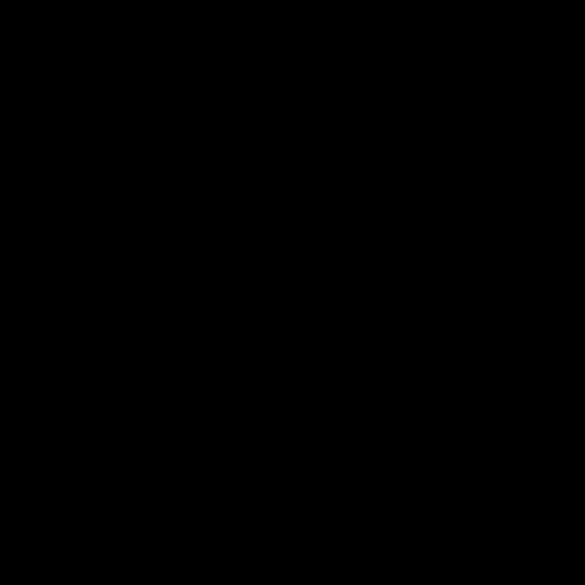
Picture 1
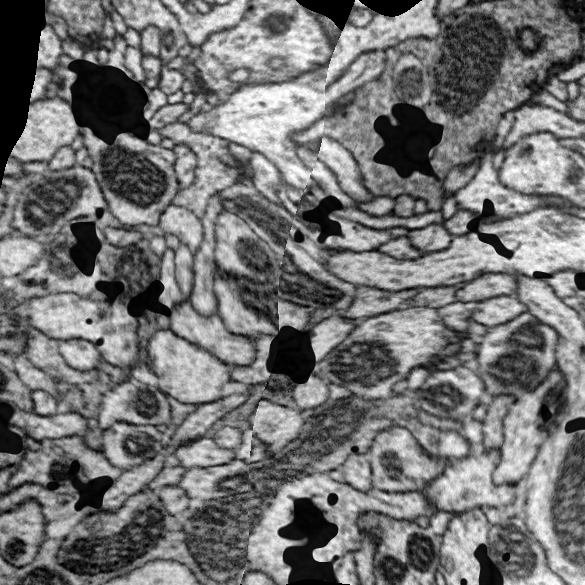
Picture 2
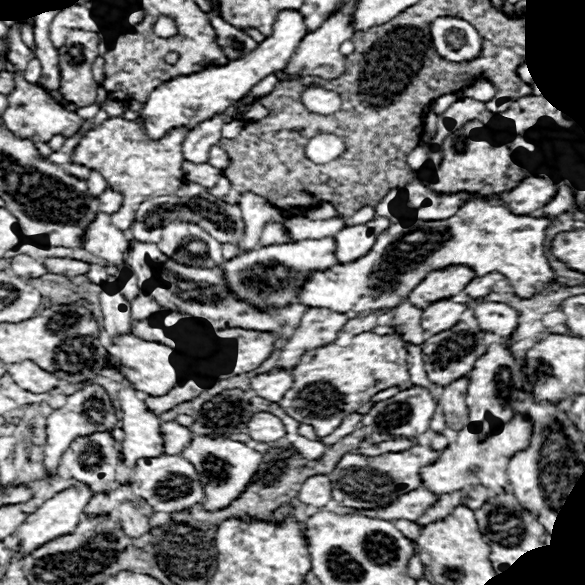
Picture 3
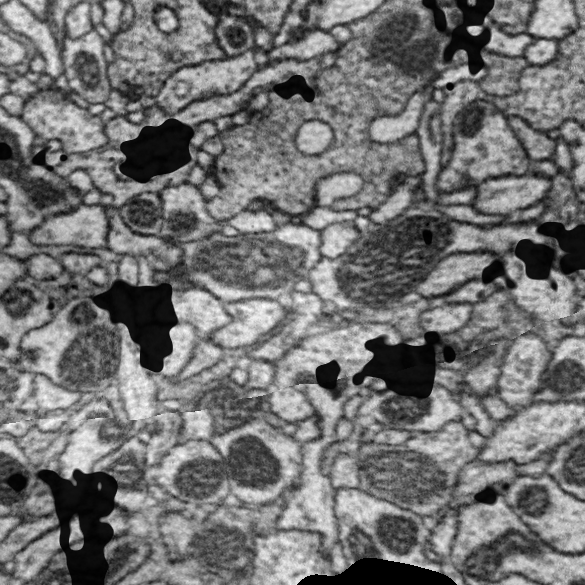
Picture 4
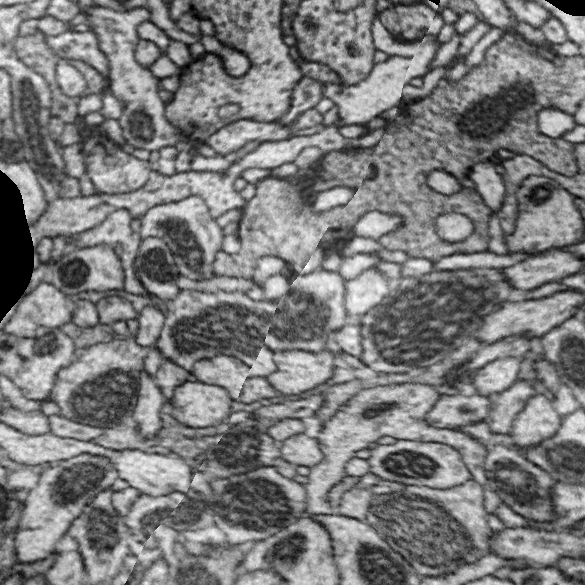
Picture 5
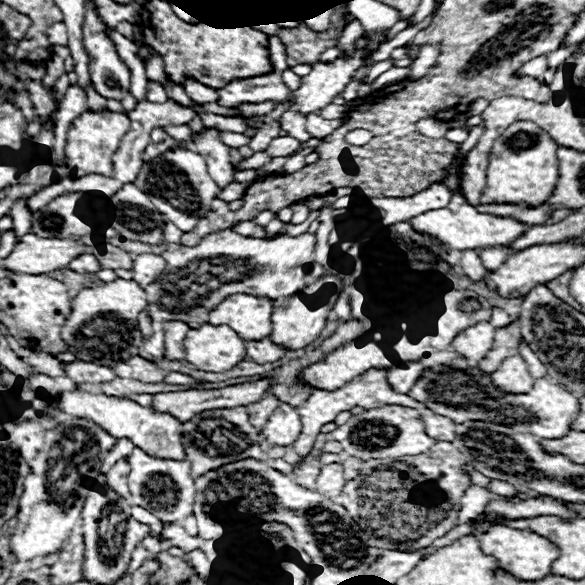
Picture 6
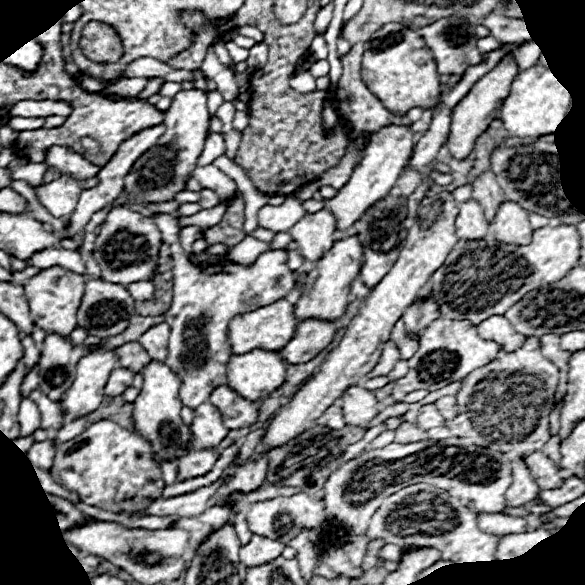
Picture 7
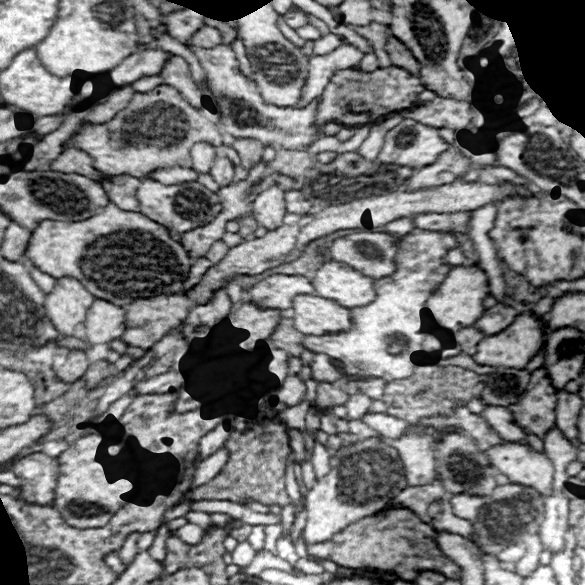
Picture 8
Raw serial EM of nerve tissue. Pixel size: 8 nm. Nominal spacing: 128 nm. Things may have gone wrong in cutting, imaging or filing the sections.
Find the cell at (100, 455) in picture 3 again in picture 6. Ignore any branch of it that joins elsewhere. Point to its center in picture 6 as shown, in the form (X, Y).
(110, 534)

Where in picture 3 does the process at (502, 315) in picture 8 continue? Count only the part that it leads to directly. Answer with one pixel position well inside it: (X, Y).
(22, 265)

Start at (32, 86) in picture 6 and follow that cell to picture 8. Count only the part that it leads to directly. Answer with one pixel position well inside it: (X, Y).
(566, 417)

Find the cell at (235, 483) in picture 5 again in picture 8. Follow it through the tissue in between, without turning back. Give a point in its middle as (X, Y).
(239, 111)

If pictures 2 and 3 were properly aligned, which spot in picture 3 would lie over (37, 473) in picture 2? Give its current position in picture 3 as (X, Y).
(1, 488)

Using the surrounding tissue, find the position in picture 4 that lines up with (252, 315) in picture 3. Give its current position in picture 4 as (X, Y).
(251, 293)

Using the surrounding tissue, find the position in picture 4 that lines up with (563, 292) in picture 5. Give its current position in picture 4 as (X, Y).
(507, 227)

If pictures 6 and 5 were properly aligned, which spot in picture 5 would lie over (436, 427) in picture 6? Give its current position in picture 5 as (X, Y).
(465, 462)

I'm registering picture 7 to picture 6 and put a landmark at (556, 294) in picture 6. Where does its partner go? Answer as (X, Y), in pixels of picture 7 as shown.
(501, 141)

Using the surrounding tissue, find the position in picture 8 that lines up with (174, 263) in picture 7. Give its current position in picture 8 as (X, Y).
(393, 397)

